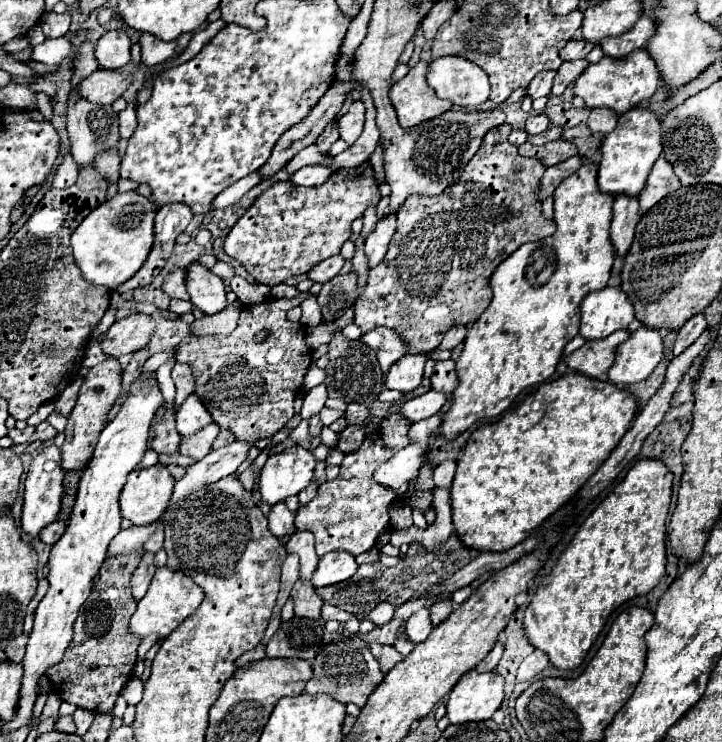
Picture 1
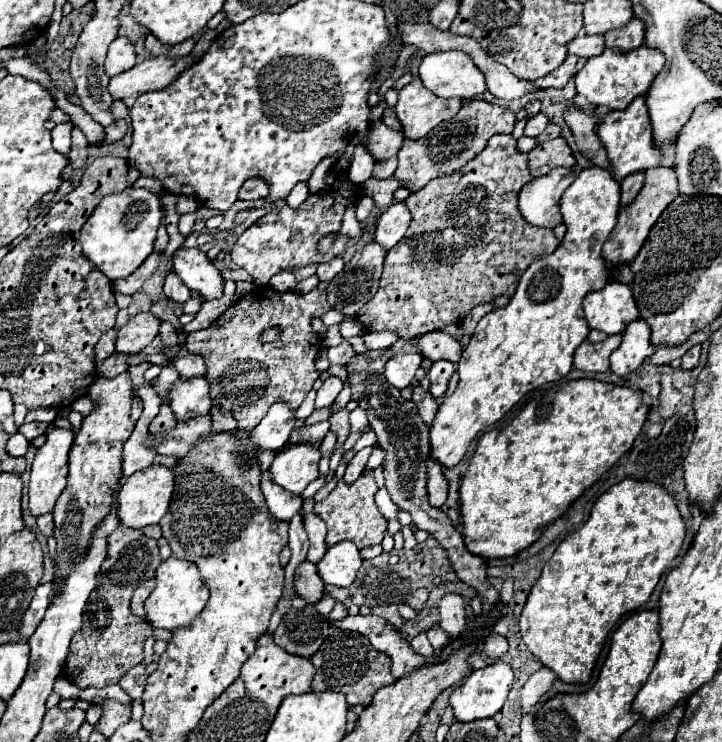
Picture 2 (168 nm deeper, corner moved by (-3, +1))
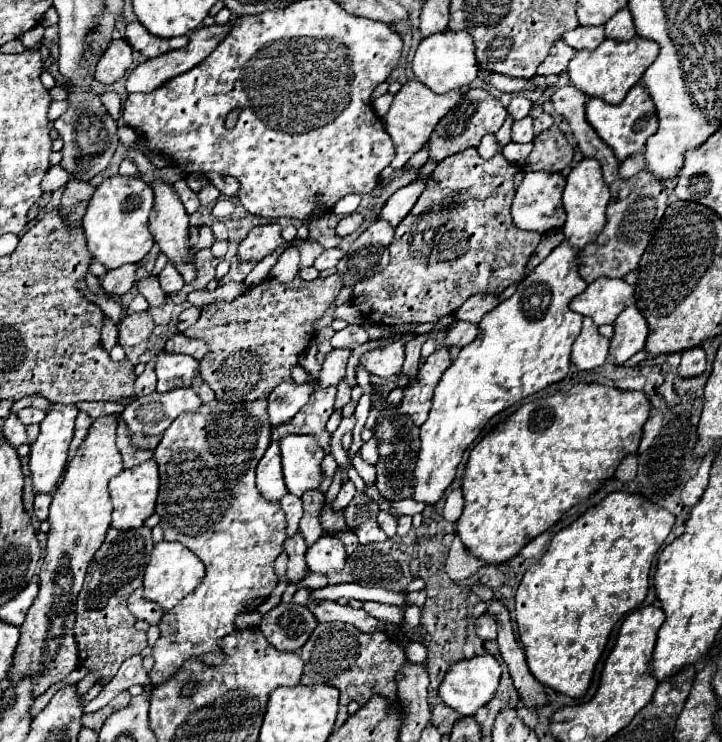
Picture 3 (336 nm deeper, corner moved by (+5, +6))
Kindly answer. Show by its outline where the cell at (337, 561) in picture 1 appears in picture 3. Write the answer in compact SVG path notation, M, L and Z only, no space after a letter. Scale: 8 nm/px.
M323 535L319 541L309 545L305 559L307 559L309 571L331 575L343 569L347 555L345 555L343 543L337 537Z

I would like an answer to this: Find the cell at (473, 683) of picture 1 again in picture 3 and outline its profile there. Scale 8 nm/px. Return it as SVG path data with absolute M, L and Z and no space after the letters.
M489 653L475 655L471 659L461 659L459 663L449 667L449 671L439 687L439 695L441 695L443 703L447 707L455 709L459 715L473 715L479 707L487 705L487 701L495 695L497 685L499 685L499 677L501 677L501 667L495 661L495 657Z

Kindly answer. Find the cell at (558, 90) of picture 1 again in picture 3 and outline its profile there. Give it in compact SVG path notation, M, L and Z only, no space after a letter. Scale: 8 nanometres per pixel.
M559 39L559 41L551 47L547 59L539 65L537 75L559 75L559 73L567 71L567 65L569 65L569 61L575 57L575 53L577 53L577 51L575 51L573 47L569 47L563 39Z

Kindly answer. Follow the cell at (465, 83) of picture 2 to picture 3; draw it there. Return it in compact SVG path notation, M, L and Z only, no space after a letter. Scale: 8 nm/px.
M451 29L425 37L413 57L413 73L433 93L447 93L451 89L469 85L477 77L473 37L467 31L451 31Z

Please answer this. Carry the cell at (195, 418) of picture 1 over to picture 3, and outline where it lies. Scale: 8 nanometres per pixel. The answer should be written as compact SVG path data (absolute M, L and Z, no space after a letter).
M161 351L155 357L157 373L157 391L165 393L177 387L189 387L191 379L199 373L199 361L183 353L165 353Z

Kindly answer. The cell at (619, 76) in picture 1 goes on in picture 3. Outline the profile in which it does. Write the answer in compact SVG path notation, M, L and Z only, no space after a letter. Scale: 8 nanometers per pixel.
M633 37L631 41L615 41L605 39L595 51L577 51L577 55L569 63L571 83L589 97L599 97L611 105L617 105L625 99L627 91L639 83L645 69L659 55L659 45L651 39Z

